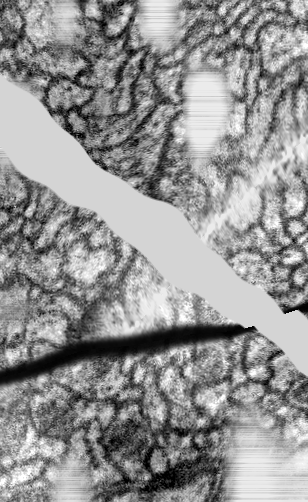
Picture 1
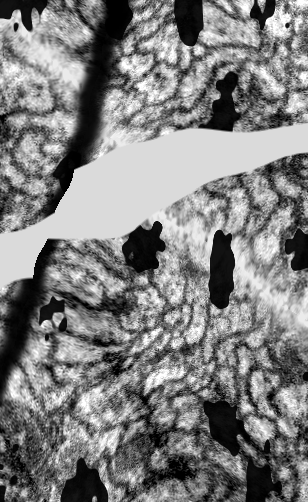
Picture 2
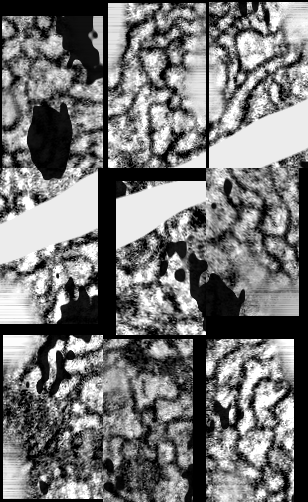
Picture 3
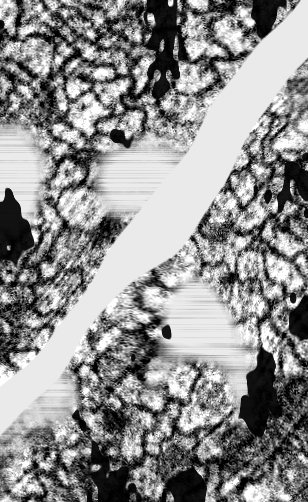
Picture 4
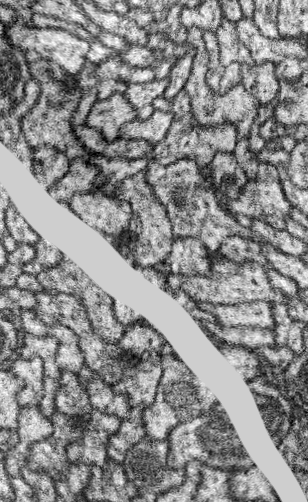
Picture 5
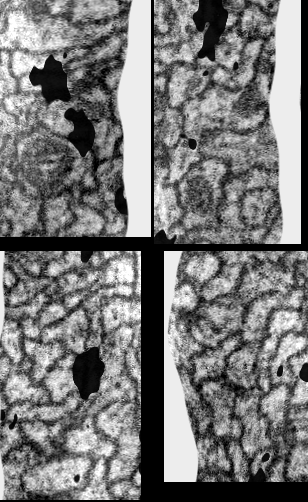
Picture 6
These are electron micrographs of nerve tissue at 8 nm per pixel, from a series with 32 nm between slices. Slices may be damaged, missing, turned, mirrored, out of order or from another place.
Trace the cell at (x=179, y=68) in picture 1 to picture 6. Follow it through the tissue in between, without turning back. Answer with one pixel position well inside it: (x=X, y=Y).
(x=11, y=338)

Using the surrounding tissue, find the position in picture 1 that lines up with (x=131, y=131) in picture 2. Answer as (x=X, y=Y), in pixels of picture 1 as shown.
(x=211, y=171)

